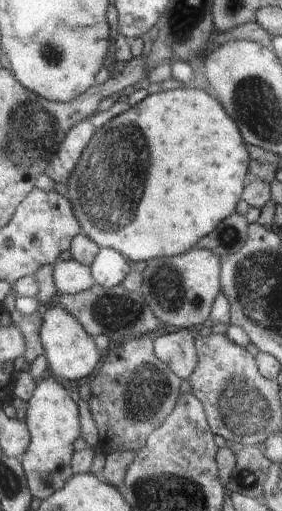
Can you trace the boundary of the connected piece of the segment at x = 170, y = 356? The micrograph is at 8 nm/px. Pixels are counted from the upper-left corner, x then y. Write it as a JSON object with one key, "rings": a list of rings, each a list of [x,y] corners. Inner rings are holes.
{"rings":[[[179,329],[155,339],[156,357],[171,366],[172,370],[185,380],[190,379],[199,363],[194,335],[194,331]]]}

